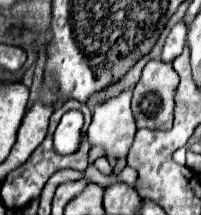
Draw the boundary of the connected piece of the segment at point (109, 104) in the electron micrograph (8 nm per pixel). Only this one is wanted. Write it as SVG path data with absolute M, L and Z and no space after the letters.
M122 92L96 106L92 122L86 132L90 146L100 146L106 152L106 158L126 158L134 142L136 122L130 110L132 92Z

